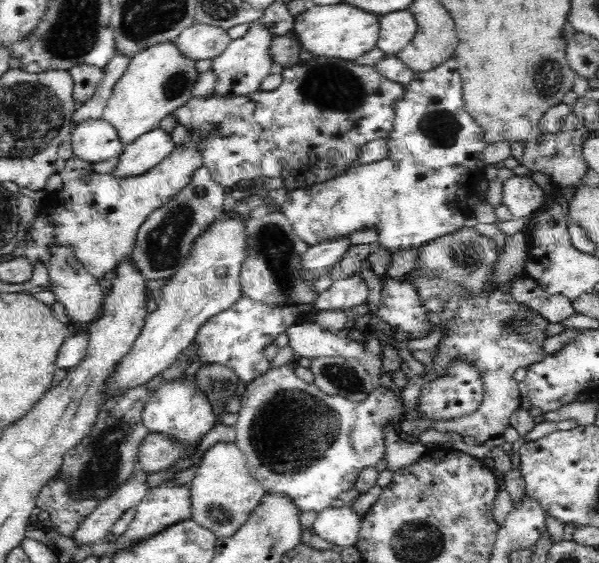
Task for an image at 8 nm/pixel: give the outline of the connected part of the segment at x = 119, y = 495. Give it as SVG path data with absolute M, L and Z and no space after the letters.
M136 467L132 479L127 480L123 485L114 489L109 497L106 497L100 502L91 515L87 515L87 518L81 521L81 525L75 529L75 533L73 533L73 537L71 537L73 538L73 542L80 546L81 544L87 545L103 541L103 538L109 533L113 523L115 523L125 511L135 509L136 505L141 503L141 499L147 495L147 491L150 489L149 485L147 485L147 477L149 477L149 473L145 472L145 470L139 470L139 468Z

